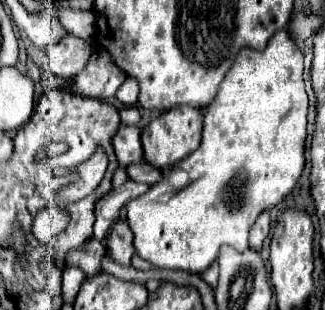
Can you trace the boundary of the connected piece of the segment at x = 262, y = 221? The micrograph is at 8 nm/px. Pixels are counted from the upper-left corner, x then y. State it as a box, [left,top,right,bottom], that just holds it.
[250,212,272,250]

